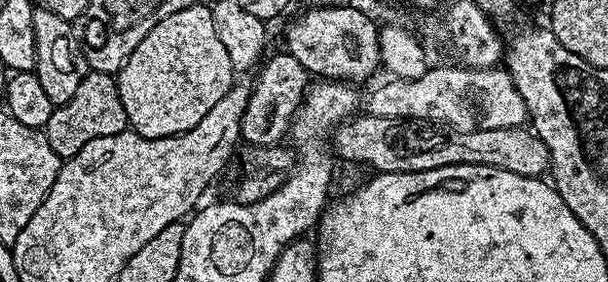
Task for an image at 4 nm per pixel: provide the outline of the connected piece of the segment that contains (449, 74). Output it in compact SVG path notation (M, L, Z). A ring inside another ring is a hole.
M433 65L417 78L387 80L369 98L367 95L367 113L386 116L386 120L407 118L452 126L455 130L523 127L529 121L526 100L522 100L507 69L469 70L467 66L451 65Z

